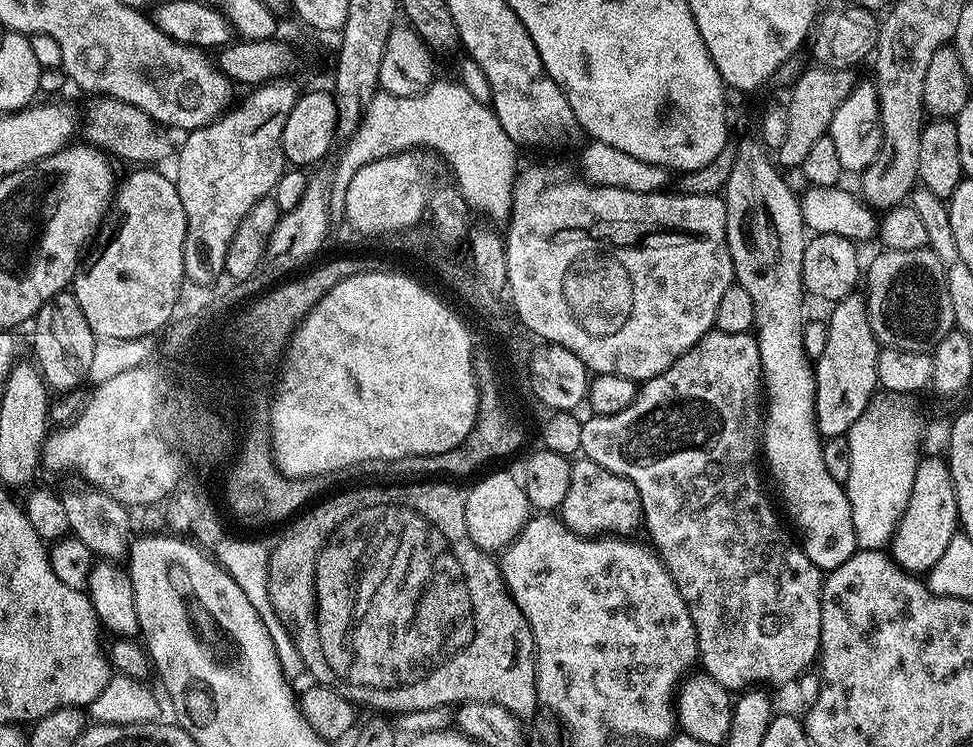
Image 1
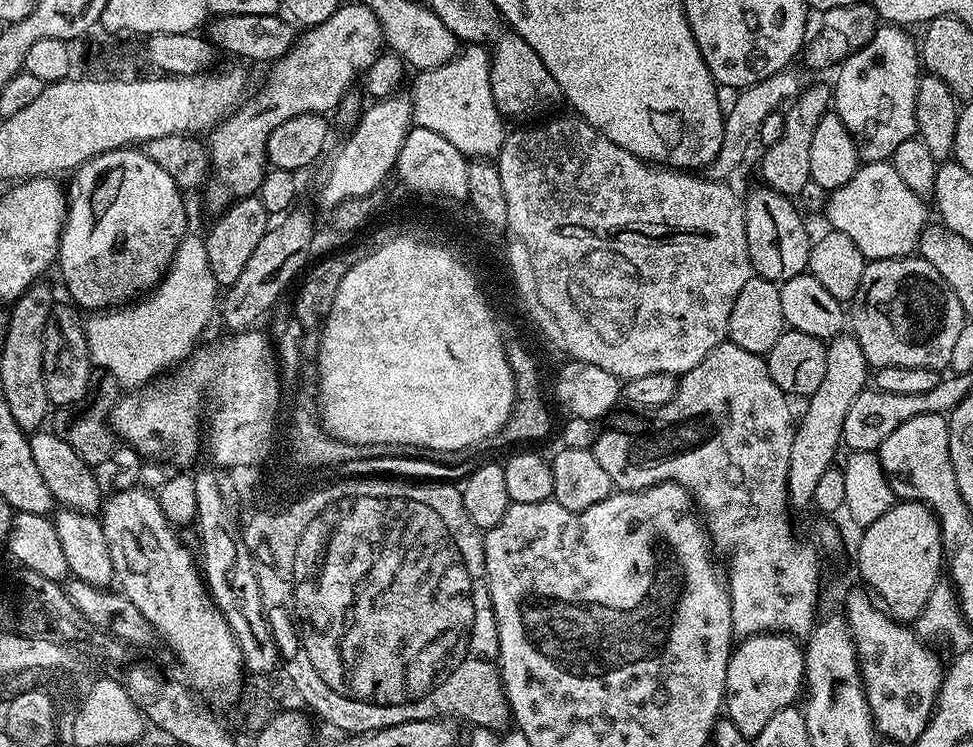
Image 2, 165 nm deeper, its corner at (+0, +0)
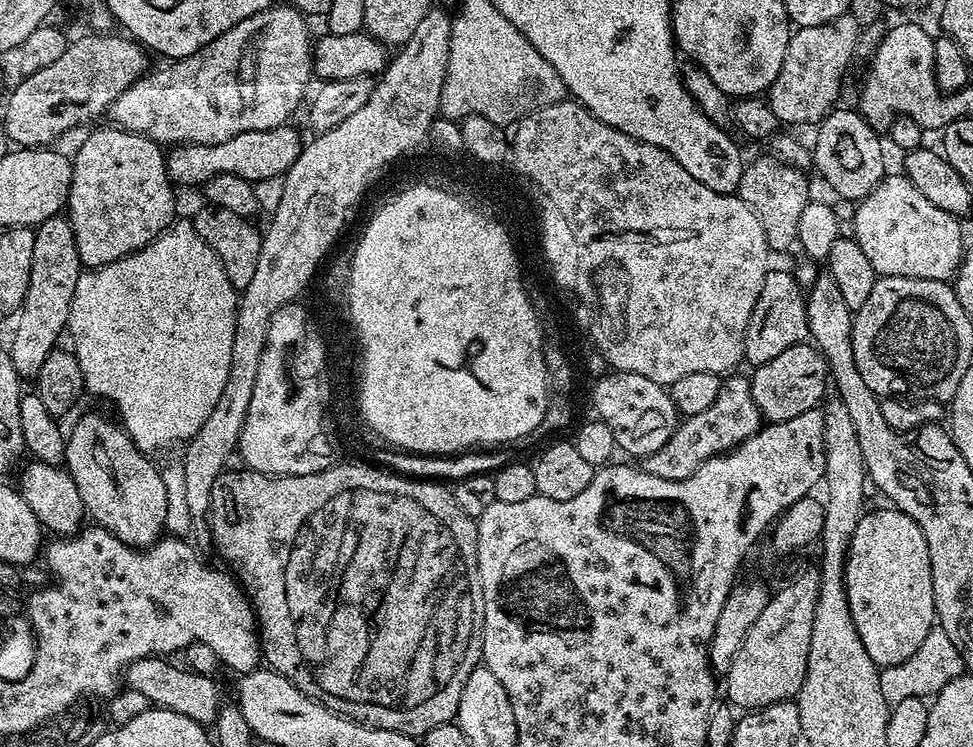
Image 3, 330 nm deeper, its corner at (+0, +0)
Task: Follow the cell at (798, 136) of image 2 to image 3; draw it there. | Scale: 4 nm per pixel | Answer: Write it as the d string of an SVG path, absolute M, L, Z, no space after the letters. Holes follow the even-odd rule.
M765 154L761 160L747 165L740 179L738 195L754 214L758 214L758 222L762 226L762 234L766 234L766 242L773 253L784 252L791 244L797 243L798 221L802 218L802 210L810 203L808 196L808 180L805 173L791 164L783 164L771 154Z

